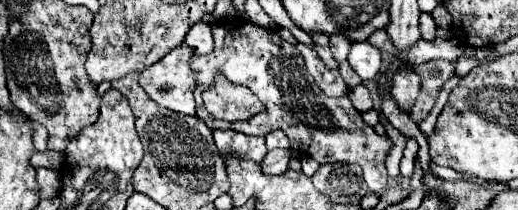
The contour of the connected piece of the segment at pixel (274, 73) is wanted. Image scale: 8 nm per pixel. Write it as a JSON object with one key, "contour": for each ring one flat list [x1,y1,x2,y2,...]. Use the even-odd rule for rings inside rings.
{"contour":[[243,17,233,21,217,21,211,25,215,51,197,57,193,55,189,65,193,77,197,77,195,101,197,101,197,117,201,117,209,129,233,129,245,135,267,135,269,131,281,129,287,133,291,141,291,149,299,153,307,153,317,163,357,163,363,169,365,183,369,191,381,193,387,187,387,169,385,155,391,149,391,139,379,137,369,125,363,123,361,113,351,105,349,97,327,97,321,89,317,89,311,73,305,69,303,57,279,37,277,31,259,27],[221,71,231,83,239,83,249,87,265,105,261,113,247,121,221,121,207,113,201,93,203,93,203,75,215,75]]}

